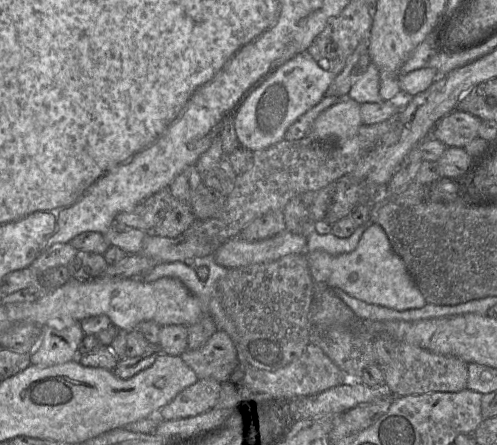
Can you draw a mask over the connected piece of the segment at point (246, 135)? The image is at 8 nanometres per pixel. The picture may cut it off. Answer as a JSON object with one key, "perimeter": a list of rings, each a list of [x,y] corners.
{"perimeter":[[[300,53],[278,67],[255,89],[236,116],[239,145],[258,152],[284,140],[287,129],[326,95],[335,76],[322,69],[308,53]]]}

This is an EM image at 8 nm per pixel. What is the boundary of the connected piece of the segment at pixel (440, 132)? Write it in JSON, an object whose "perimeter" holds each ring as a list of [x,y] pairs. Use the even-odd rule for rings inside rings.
{"perimeter":[[[455,109],[439,119],[431,136],[446,147],[461,147],[478,136],[481,120],[464,111]]]}

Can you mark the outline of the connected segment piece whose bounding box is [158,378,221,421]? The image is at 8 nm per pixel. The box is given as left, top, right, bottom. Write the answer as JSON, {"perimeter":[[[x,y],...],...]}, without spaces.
{"perimeter":[[[198,379],[182,390],[159,412],[159,421],[177,420],[197,416],[213,409],[219,399],[221,384],[213,379]]]}

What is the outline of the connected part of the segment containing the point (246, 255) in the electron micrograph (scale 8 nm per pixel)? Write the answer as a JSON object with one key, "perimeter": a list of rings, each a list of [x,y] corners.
{"perimeter":[[[284,231],[274,237],[248,242],[240,237],[224,242],[215,252],[215,262],[227,269],[269,263],[293,254],[303,254],[307,249],[307,234]]]}

